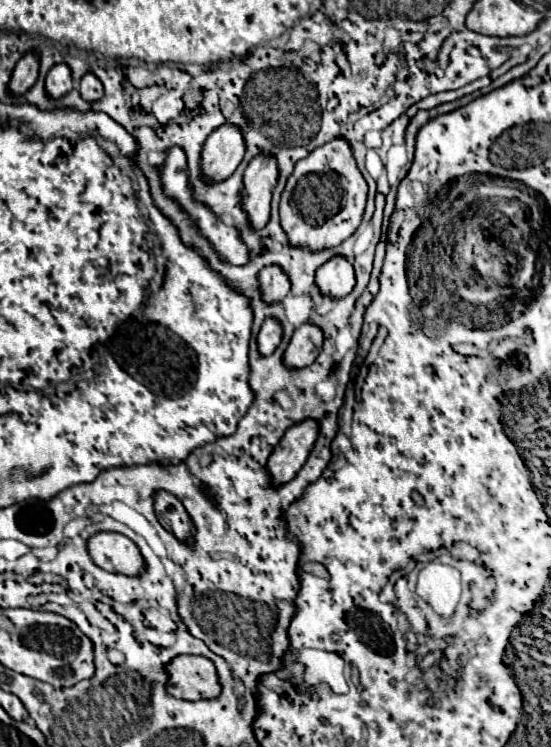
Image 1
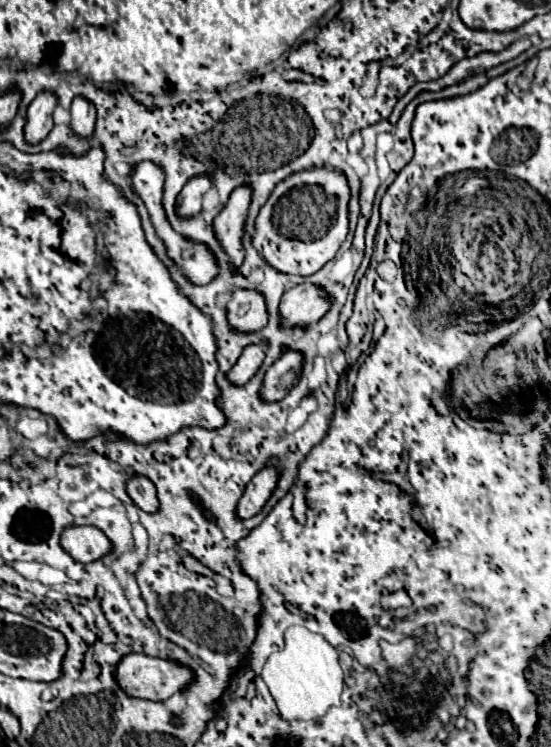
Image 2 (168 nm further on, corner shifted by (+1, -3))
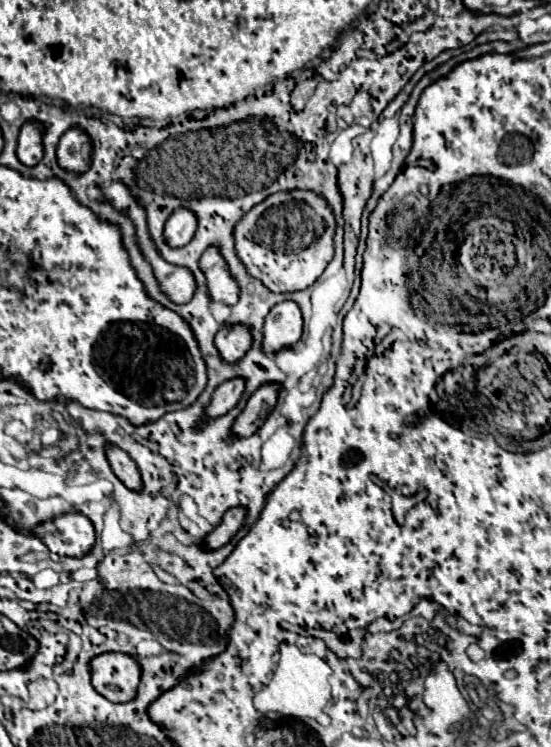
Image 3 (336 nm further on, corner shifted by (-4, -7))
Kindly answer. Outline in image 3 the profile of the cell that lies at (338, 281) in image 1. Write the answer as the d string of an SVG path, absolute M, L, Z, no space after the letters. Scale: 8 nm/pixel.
M279 302L271 308L263 326L263 350L279 352L285 346L293 346L303 334L303 314L297 302Z

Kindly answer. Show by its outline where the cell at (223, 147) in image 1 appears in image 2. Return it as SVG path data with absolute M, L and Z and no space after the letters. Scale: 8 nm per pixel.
M194 176L178 194L176 198L176 214L180 218L192 218L200 214L202 210L202 196L204 192L212 188L212 182L208 176Z

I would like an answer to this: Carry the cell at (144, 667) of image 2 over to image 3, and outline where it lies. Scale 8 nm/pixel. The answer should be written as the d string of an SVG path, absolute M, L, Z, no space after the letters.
M107 652L91 662L93 686L111 702L129 702L135 698L141 682L141 666L129 654Z

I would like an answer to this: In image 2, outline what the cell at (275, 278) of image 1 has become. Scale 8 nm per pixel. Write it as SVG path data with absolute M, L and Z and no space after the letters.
M234 290L226 306L226 316L234 332L256 332L268 322L264 298L254 290Z

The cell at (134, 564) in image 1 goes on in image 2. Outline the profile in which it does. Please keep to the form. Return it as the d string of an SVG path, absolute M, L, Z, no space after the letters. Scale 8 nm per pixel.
M68 526L60 534L60 546L78 562L94 562L110 548L110 540L96 526Z

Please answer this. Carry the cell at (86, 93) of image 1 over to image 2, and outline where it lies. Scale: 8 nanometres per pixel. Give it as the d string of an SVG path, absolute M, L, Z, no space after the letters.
M76 98L70 108L70 130L74 136L90 138L94 134L94 122L96 122L96 110L90 102L84 98Z

